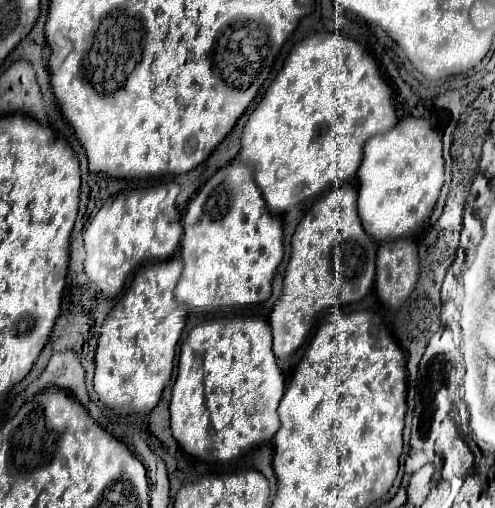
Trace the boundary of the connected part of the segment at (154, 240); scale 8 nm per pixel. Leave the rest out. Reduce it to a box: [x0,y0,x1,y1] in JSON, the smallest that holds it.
[85,182,183,298]

